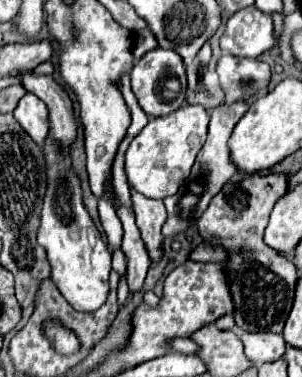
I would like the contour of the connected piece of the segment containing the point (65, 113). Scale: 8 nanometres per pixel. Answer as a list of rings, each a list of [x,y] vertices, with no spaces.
[[[17,72],[23,78],[23,86],[39,96],[49,110],[49,124],[53,138],[63,146],[75,140],[75,120],[73,120],[73,104],[63,86],[59,86],[53,76],[37,76],[33,72]]]

